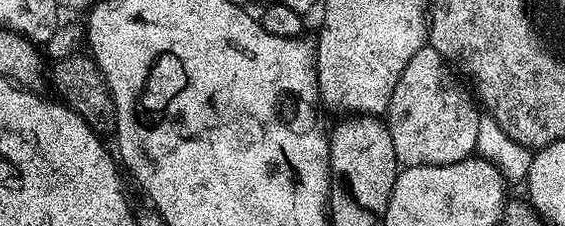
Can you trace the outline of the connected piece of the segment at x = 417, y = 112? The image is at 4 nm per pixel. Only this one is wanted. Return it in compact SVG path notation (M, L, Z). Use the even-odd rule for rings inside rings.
M425 46L402 71L385 113L398 163L412 168L421 165L451 165L474 152L481 115L474 95L461 84L435 48Z

